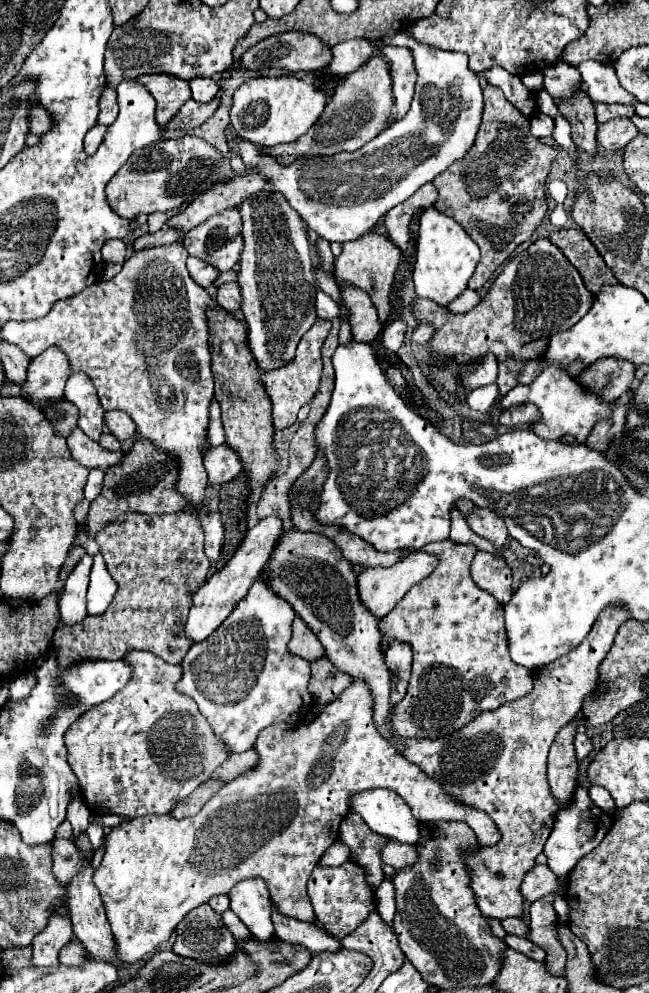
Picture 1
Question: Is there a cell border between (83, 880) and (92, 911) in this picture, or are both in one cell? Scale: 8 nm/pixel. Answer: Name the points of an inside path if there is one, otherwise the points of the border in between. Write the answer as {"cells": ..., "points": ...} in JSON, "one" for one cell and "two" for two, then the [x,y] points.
{"cells":"one","points":[[88,910]]}

